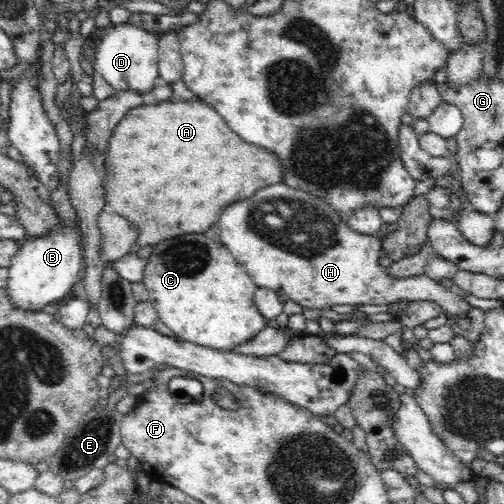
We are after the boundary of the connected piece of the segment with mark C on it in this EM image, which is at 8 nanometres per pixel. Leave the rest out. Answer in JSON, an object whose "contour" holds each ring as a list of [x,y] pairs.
{"contour":[[[192,232],[162,241],[147,259],[143,282],[158,319],[177,338],[218,351],[230,351],[258,336],[267,326],[267,321],[253,302],[256,284],[246,275],[244,268],[233,255],[220,242],[210,238],[212,236],[208,234]]]}

